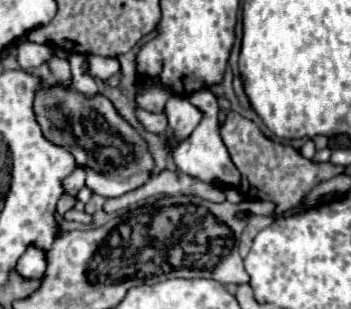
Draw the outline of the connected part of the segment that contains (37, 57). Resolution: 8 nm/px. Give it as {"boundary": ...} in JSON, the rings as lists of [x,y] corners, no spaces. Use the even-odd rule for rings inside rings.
{"boundary":[[[22,41],[16,47],[16,61],[22,69],[30,69],[30,67],[38,67],[42,63],[48,61],[50,55],[58,55],[58,57],[68,57],[64,51],[60,49],[48,49],[46,45],[38,45],[38,43],[30,43],[30,41]]]}

